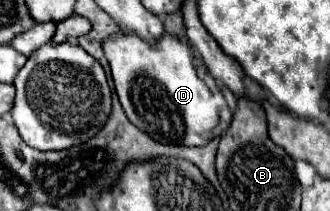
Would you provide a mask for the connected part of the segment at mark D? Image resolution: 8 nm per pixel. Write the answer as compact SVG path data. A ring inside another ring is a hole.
M127 33L123 37L113 37L103 43L105 57L111 65L111 75L115 81L115 89L119 95L119 101L125 109L125 115L129 121L139 127L143 133L147 133L153 141L163 145L185 145L185 147L203 147L217 135L225 133L225 129L231 125L231 111L227 109L227 103L221 95L221 89L215 85L215 81L203 81L207 71L203 67L203 61L199 55L179 39L165 33L163 41L157 43L157 47L151 47L149 43L141 43L139 37Z

